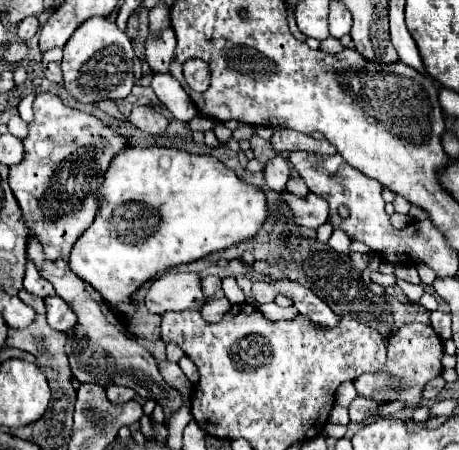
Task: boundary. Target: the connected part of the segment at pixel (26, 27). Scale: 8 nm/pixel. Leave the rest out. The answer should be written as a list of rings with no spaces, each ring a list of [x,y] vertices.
[[[30,16],[30,18],[24,18],[24,20],[16,26],[16,34],[18,34],[18,38],[22,38],[22,40],[30,40],[30,38],[38,32],[38,28],[40,28],[38,18],[36,18],[36,16]]]

